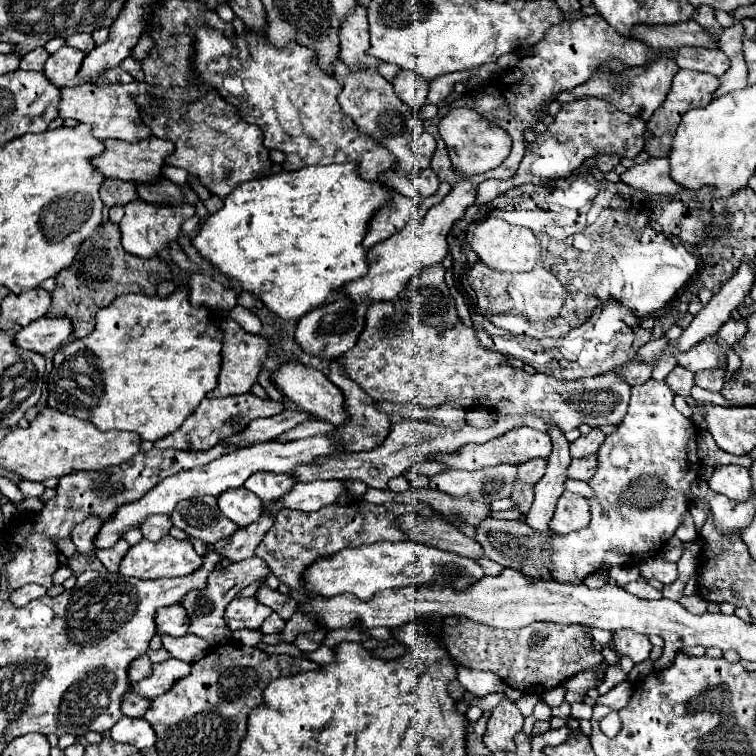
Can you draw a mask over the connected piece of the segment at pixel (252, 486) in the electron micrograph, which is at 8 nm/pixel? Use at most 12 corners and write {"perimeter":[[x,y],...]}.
{"perimeter":[[256,473],[244,487],[264,503],[294,487],[287,474]]}

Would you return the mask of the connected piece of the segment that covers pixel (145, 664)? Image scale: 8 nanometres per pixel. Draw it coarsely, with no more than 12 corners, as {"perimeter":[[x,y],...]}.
{"perimeter":[[140,655],[128,673],[130,681],[148,677],[152,673],[152,661],[148,655]]}

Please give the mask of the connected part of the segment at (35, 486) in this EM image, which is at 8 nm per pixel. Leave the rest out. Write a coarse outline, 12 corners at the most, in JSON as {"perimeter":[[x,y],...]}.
{"perimeter":[[22,480],[17,484],[27,498],[38,497],[45,490],[42,483]]}

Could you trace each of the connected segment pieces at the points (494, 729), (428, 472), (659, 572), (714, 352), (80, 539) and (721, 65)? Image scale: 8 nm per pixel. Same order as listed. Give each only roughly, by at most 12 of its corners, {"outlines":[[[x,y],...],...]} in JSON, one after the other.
{"outlines":[[[502,699],[488,717],[490,751],[516,751],[522,713]],[[437,461],[416,463],[408,471],[431,477],[449,467]],[[656,555],[644,559],[640,575],[668,585],[678,579],[678,565]],[[704,341],[676,355],[680,367],[698,373],[726,369],[724,349]],[[90,517],[72,529],[72,543],[82,555],[96,551],[100,519]],[[676,49],[682,69],[722,77],[730,59],[720,49]]]}

